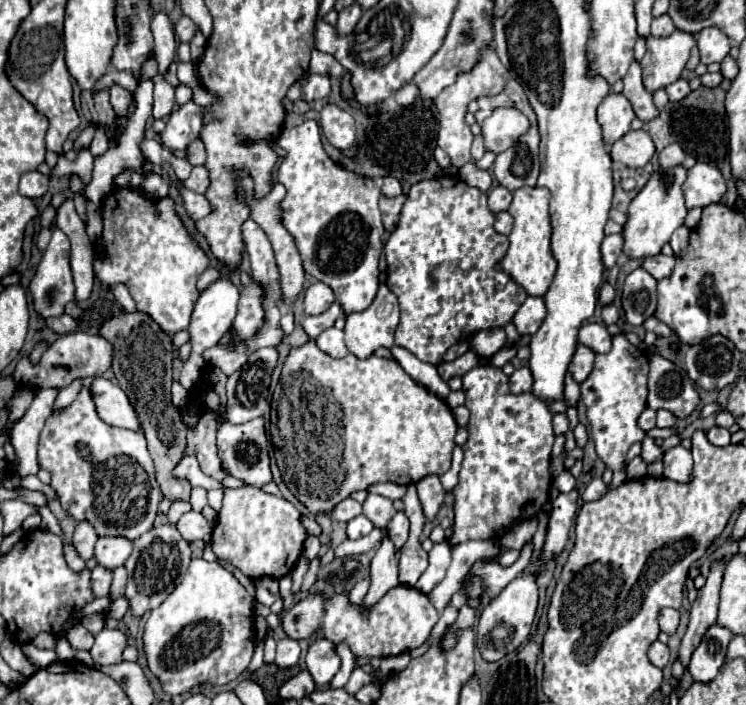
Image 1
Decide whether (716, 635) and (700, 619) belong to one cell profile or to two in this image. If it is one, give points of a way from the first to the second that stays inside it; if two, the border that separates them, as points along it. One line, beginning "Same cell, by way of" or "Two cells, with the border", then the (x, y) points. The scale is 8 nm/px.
Two cells, with the border (686, 667), (691, 659), (691, 654), (701, 643), (701, 638), (705, 635), (705, 632), (716, 623)

